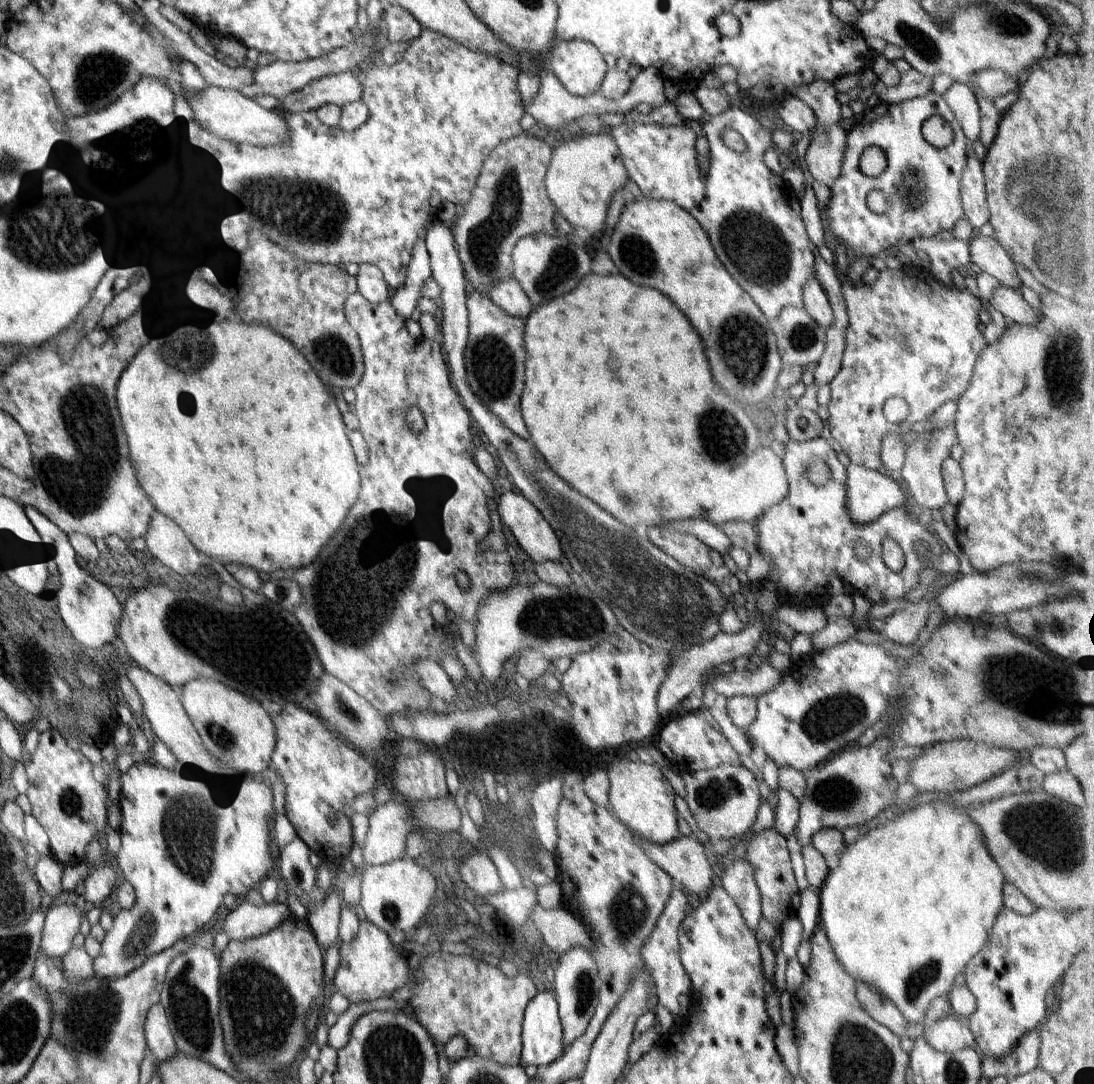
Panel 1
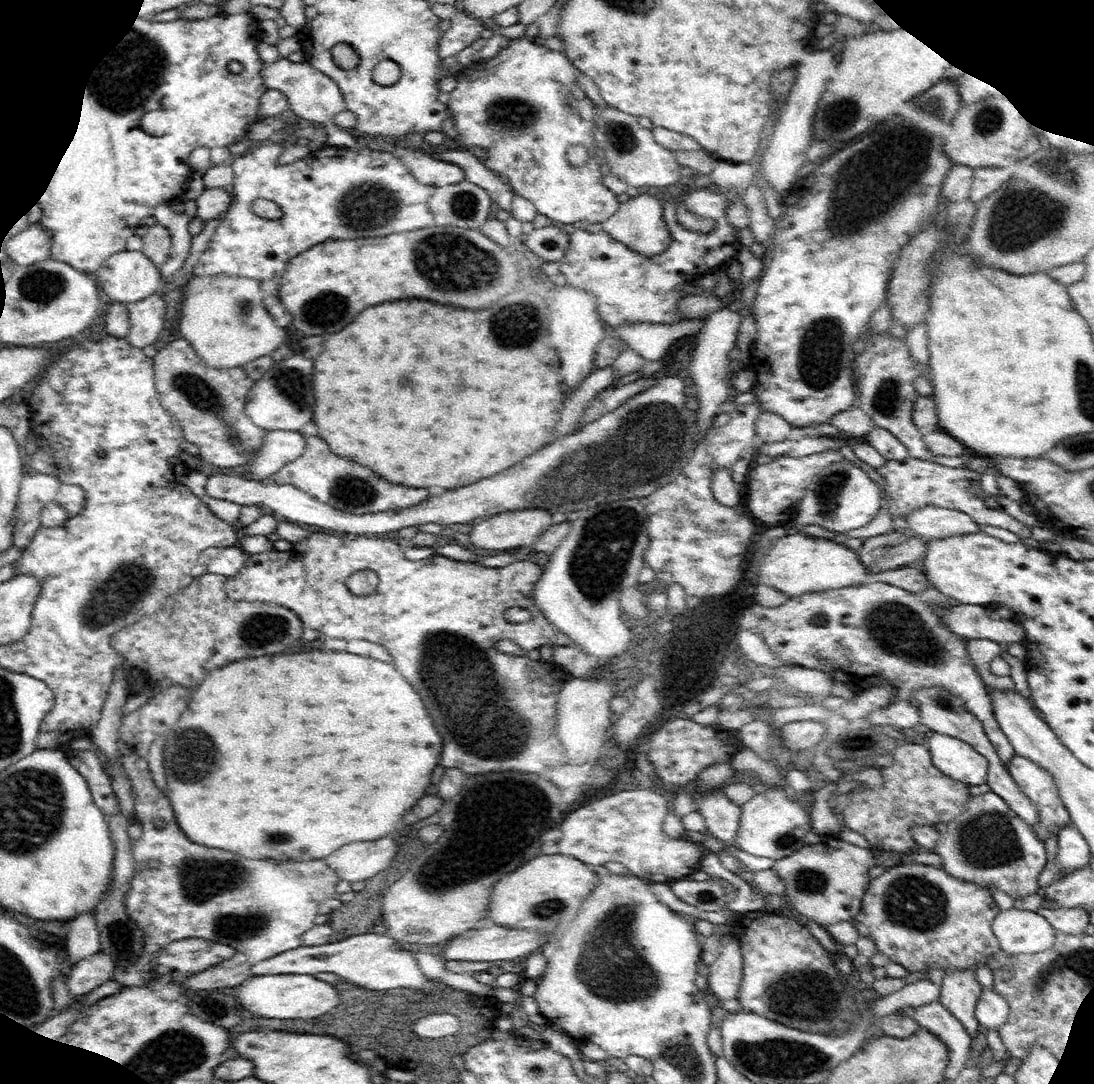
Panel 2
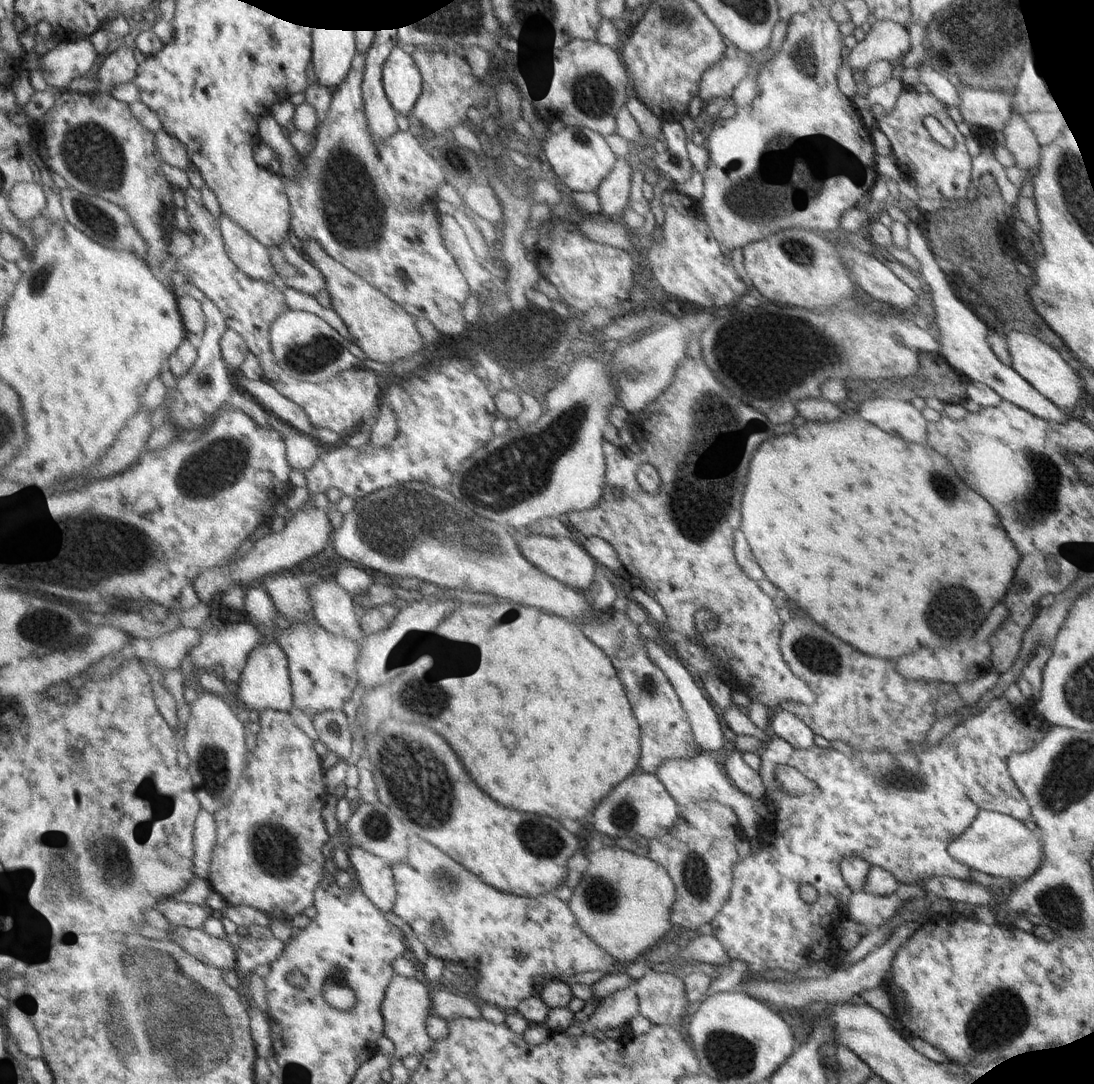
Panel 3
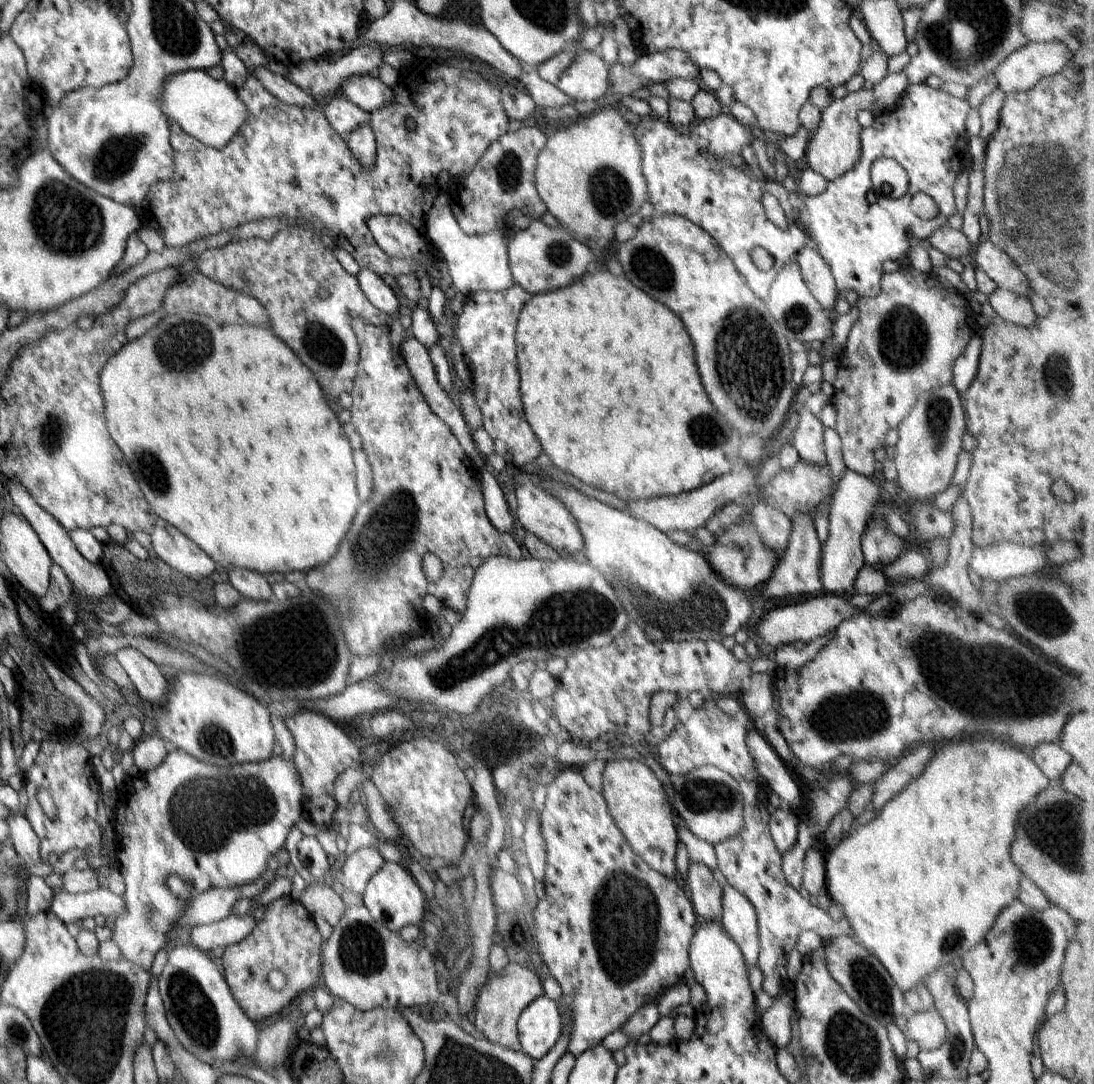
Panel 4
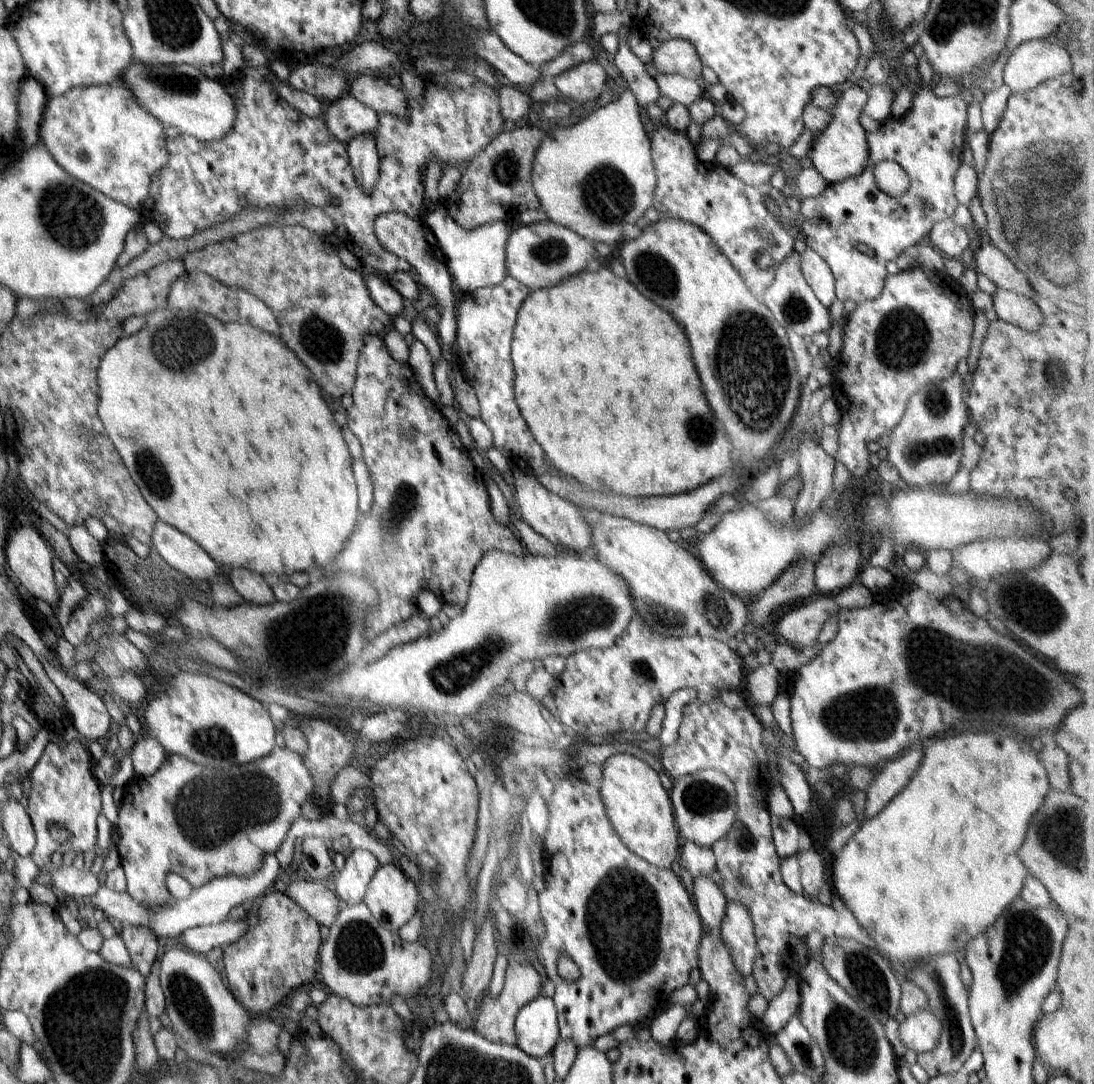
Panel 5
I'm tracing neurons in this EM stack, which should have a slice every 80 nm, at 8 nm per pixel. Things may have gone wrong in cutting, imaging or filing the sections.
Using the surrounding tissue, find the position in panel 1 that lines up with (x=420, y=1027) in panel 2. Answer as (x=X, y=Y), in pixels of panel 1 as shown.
(x=53, y=678)

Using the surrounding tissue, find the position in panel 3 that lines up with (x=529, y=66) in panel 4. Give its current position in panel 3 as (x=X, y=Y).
(x=714, y=988)

